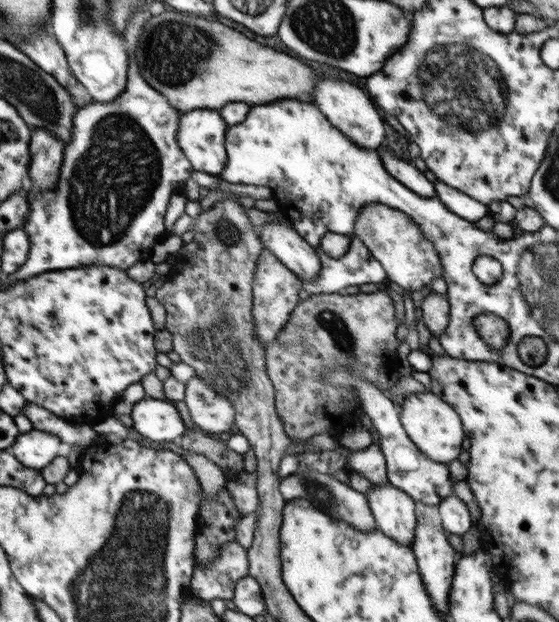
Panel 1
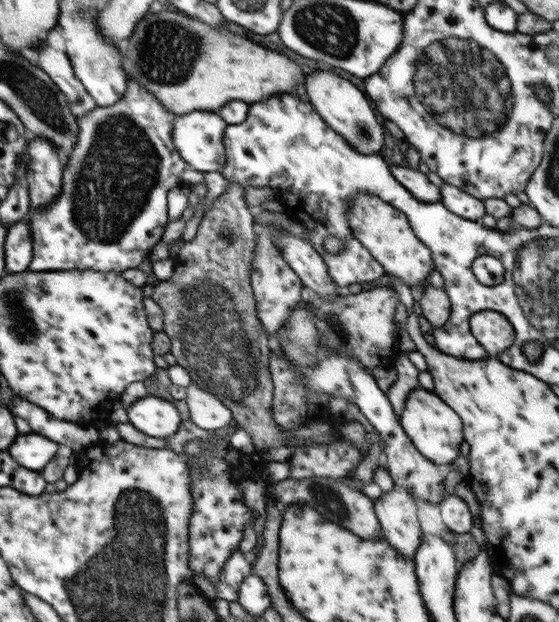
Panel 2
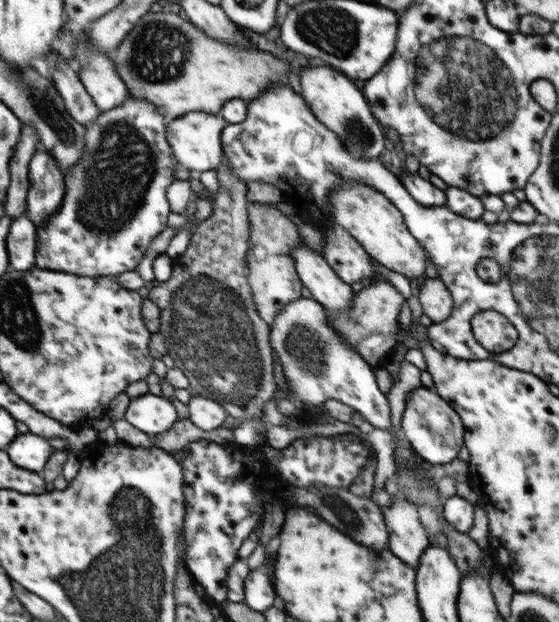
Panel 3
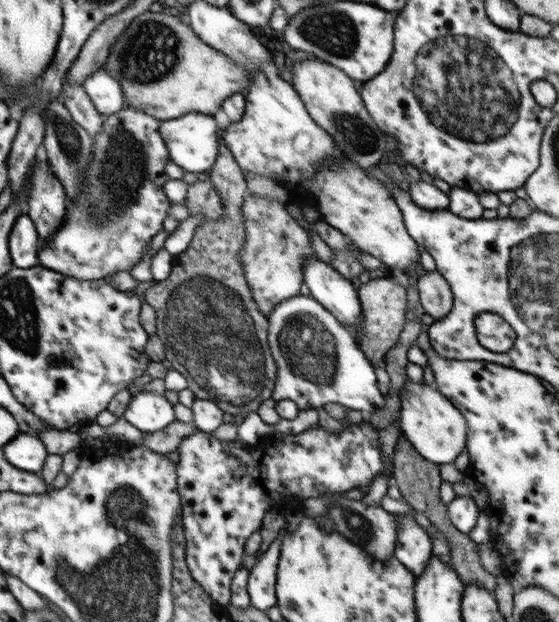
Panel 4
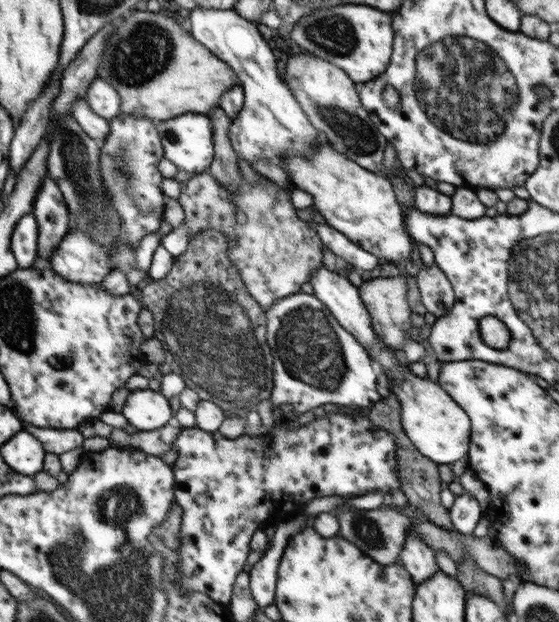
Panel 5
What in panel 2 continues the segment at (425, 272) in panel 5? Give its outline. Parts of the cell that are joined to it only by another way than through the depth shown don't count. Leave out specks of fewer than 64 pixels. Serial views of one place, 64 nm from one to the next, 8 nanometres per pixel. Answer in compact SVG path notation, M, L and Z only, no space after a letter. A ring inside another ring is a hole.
M430 283L424 284L423 287L424 292L419 300L423 318L428 320L431 329L442 327L451 314L450 298L445 288L437 288Z

